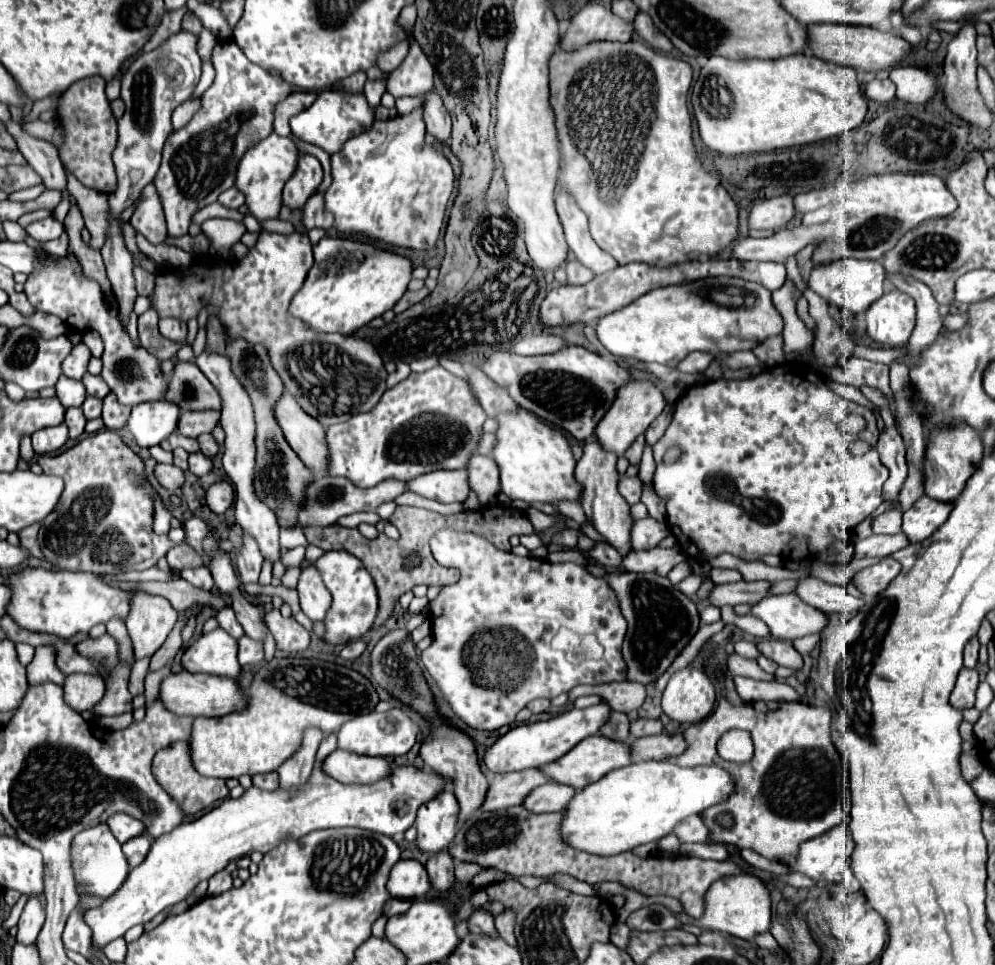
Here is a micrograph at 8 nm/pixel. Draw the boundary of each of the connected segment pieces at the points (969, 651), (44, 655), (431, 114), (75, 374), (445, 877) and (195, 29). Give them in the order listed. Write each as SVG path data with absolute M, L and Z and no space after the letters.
M973 638L967 646L965 646L965 652L963 652L963 658L965 658L965 668L975 668L977 666L977 656L979 656L979 642L977 638Z
M49 644L35 648L33 660L27 664L29 686L41 684L41 682L55 682L55 684L65 682L65 676L61 676L59 668L55 666L55 654L57 654L57 648Z
M435 92L425 94L425 124L427 134L431 134L439 144L447 144L451 138L451 118L445 106L441 104L441 98Z
M85 344L73 346L73 352L63 360L63 374L65 374L67 378L81 380L83 374L87 372L89 358L91 358L91 352L89 352L89 348L87 348Z
M447 850L429 856L425 868L427 868L427 874L429 874L429 882L437 892L447 892L453 886L455 864L453 864L453 858L449 856Z
M187 12L183 16L183 28L189 30L189 32L193 32L193 34L199 34L203 30L203 24L201 24L201 20L193 12Z

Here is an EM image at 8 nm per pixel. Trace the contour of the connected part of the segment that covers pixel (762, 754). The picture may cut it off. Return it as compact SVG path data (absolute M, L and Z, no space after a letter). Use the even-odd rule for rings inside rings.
M721 698L717 708L705 720L691 724L687 730L683 730L687 748L683 754L671 758L669 762L679 764L679 766L717 764L729 772L729 776L733 778L737 786L741 786L725 802L701 812L701 818L709 830L711 842L733 844L737 848L749 848L769 860L777 860L781 864L793 866L797 860L799 846L805 840L821 836L833 826L841 824L845 818L845 812L841 806L845 768L843 768L841 754L831 742L829 724L831 724L831 710L825 706L817 708L803 702L747 702L743 706L731 706L725 698ZM729 730L747 730L751 734L755 754L749 764L729 764L717 754L717 742ZM721 812L731 812L735 816L735 826L731 830L723 830L721 826L715 824L715 816Z

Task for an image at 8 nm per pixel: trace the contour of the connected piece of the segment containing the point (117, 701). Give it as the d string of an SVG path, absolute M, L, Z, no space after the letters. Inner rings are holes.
M119 662L109 672L109 678L105 680L105 696L101 698L99 704L93 706L93 710L91 710L93 714L115 716L115 714L131 712L133 696L127 690L129 674L131 674L131 664L127 664L127 662Z

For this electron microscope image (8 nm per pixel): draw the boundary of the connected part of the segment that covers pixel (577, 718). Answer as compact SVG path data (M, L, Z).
M601 700L595 706L589 708L573 708L569 712L563 712L551 720L545 722L533 722L533 724L521 724L511 728L505 736L501 736L487 752L485 752L485 766L491 774L497 772L517 772L517 770L527 770L527 768L539 768L543 764L549 764L563 754L567 754L575 744L579 744L583 738L599 734L601 726L609 720L609 710L611 706L607 700Z

